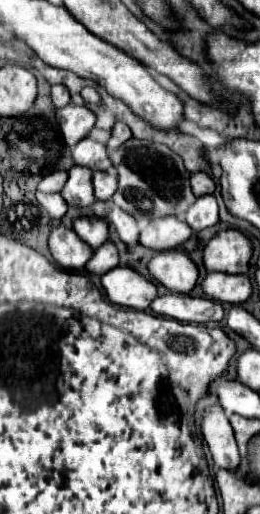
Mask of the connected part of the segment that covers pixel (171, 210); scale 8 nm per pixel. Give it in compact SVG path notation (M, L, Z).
M130 138L118 150L110 154L112 164L118 168L118 190L112 202L136 218L150 214L150 218L176 216L184 218L186 208L196 200L190 188L190 172L186 172L182 158L164 144Z

